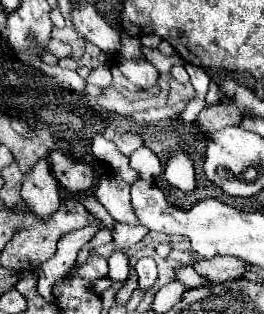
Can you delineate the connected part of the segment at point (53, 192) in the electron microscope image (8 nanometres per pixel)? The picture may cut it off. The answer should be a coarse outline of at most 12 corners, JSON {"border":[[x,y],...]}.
{"border":[[38,160],[22,180],[22,198],[36,216],[60,206],[50,162]]}

